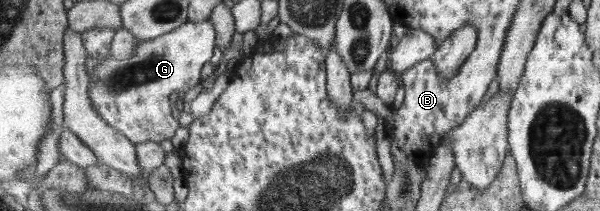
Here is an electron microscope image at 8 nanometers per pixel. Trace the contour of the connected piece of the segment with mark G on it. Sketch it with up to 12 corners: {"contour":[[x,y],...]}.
{"contour":[[188,21],[103,57],[93,105],[136,145],[172,139],[217,31]]}

